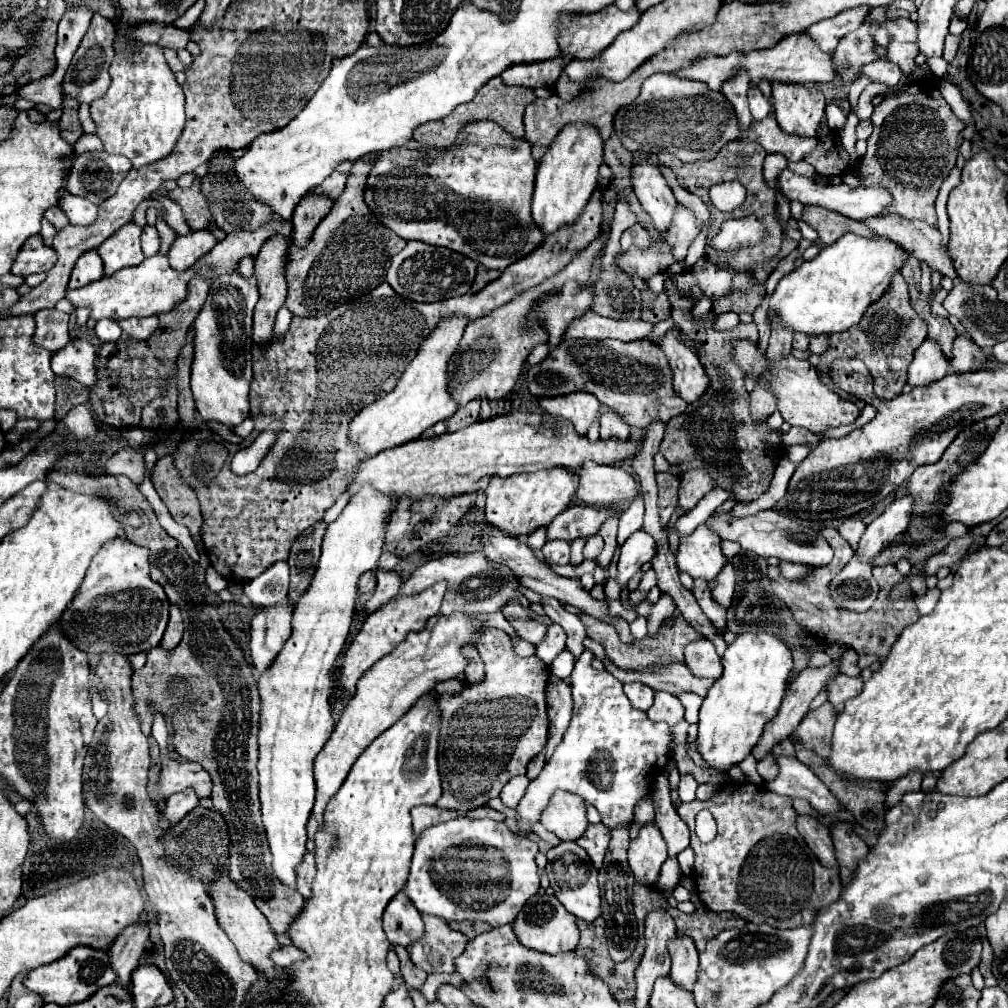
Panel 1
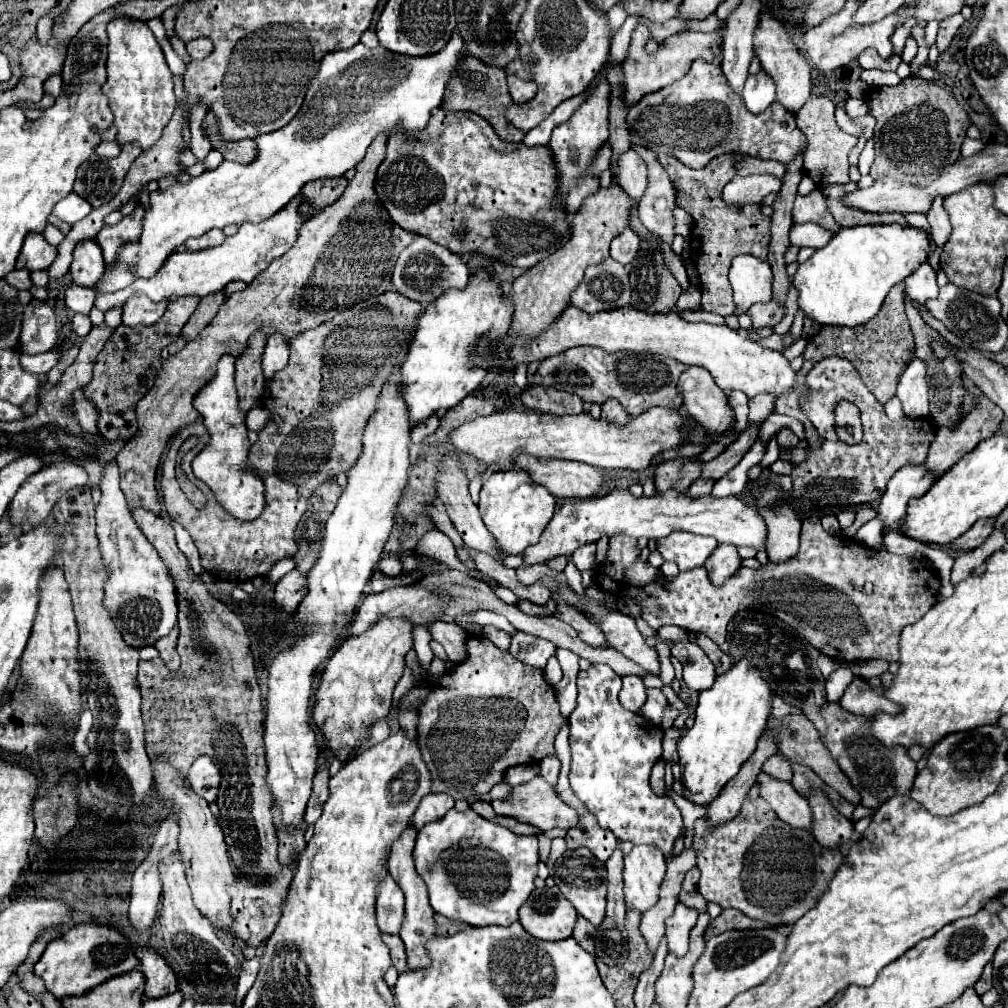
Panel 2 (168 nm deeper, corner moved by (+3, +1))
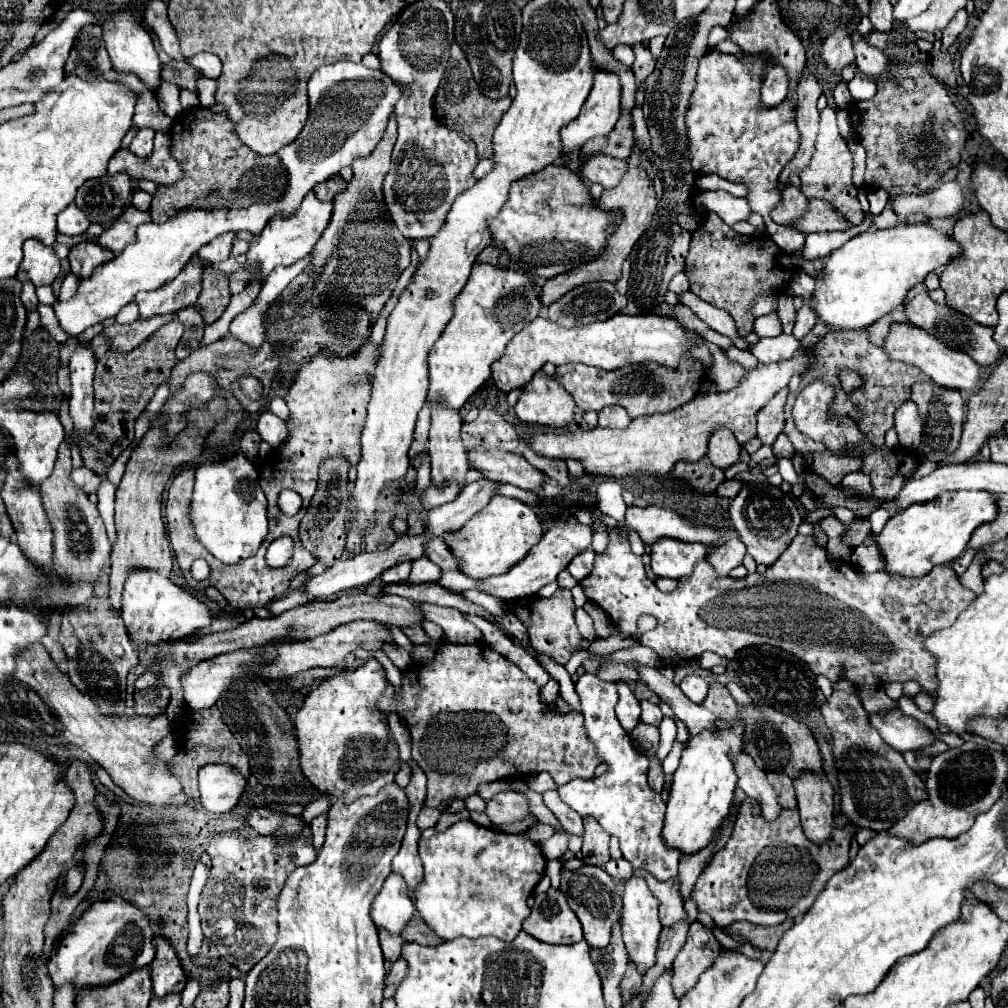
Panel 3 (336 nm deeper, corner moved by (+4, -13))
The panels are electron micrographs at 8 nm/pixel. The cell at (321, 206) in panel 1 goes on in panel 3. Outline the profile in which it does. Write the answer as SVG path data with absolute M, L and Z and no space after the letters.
M331 177L331 179L327 179L325 183L321 183L321 185L317 185L313 191L315 191L315 195L317 195L317 199L321 199L321 201L333 201L333 197L337 195L337 193L341 193L341 189L345 189L345 181L343 181L343 177Z

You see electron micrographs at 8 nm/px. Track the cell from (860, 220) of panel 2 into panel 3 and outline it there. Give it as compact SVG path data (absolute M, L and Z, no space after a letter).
M809 199L809 211L793 223L793 229L807 235L813 231L843 231L849 229L849 225L837 215L837 209L823 203L823 199Z

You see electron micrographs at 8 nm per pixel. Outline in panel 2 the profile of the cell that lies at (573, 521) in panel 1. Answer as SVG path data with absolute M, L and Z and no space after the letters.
M614 489L604 497L588 499L588 501L564 501L552 521L546 525L546 529L540 535L540 541L536 545L526 547L524 551L524 565L530 563L544 563L550 557L566 555L570 557L574 549L578 549L584 543L594 543L602 535L630 535L634 539L646 537L646 539L662 539L674 531L688 531L694 535L706 535L714 537L718 543L730 543L730 545L744 545L754 547L756 551L766 551L766 523L762 515L748 507L738 497L726 497L726 499L714 499L710 495L704 495L700 499L692 499L684 493L656 493L654 497L640 497L636 499L630 491Z

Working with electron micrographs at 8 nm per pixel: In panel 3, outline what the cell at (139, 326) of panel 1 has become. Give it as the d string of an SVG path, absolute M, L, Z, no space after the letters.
M199 257L189 259L183 271L167 281L163 287L155 291L141 291L137 293L135 301L139 305L141 317L153 315L167 315L177 313L189 305L195 305L201 293L201 279L203 279L203 263Z

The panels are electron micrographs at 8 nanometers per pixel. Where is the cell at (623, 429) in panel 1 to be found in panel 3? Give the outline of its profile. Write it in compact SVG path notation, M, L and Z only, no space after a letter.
M609 405L599 411L599 427L609 427L609 429L625 429L631 423L627 411L617 405Z

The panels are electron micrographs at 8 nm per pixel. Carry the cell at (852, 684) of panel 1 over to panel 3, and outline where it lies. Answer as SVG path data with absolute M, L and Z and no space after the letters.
M899 709L891 711L885 717L871 715L871 723L879 731L879 735L889 743L889 747L901 753L919 751L935 743L935 735L925 725L921 725L919 729L919 721L903 715Z

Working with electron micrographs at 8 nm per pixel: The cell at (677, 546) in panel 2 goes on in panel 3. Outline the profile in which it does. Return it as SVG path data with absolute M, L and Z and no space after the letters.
M661 537L651 545L651 569L657 577L673 577L673 579L681 579L681 575L689 575L689 571L693 571L693 565L705 557L707 553L707 545L703 543L685 543L679 539L669 539L669 537Z

